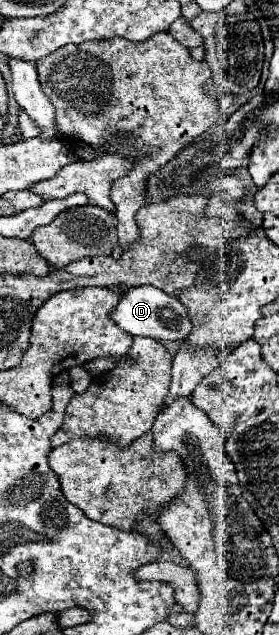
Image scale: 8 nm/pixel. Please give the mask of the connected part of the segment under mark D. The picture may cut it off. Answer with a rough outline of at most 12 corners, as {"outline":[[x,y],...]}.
{"outline":[[149,285],[127,289],[111,315],[123,331],[185,341],[185,305]]}

